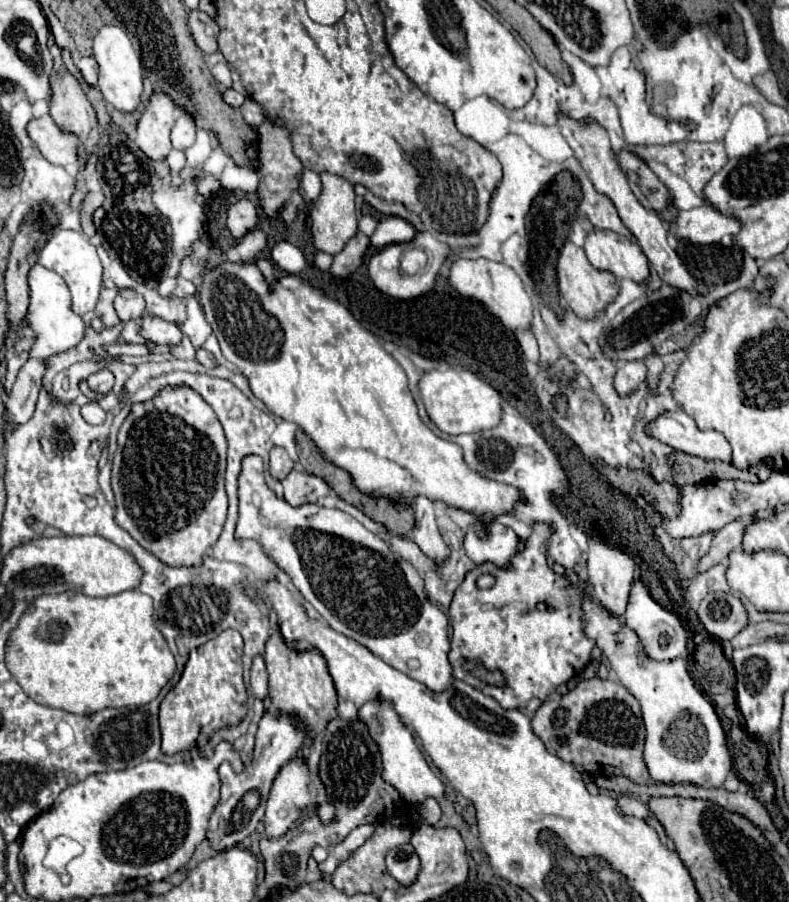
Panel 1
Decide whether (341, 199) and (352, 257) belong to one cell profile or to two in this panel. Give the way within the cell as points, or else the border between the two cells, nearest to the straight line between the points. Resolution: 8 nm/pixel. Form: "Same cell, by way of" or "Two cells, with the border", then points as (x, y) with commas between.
Two cells, with the border (335, 256), (344, 249), (346, 243), (359, 231)

